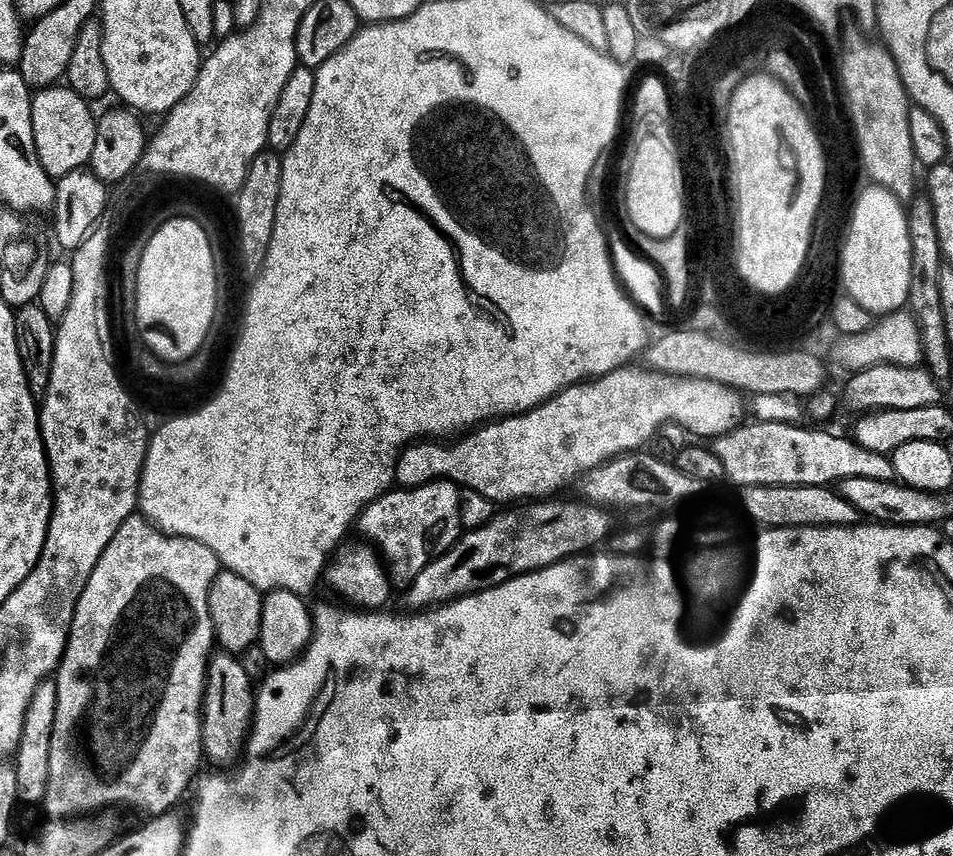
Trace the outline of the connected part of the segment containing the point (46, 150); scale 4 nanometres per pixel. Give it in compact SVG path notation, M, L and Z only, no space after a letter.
M67 86L41 88L32 97L34 142L40 165L53 178L79 172L91 161L96 141L97 117L92 117L89 101Z

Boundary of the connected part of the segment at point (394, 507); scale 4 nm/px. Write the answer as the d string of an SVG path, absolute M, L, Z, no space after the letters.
M438 480L420 488L389 490L360 513L358 529L368 539L365 541L378 549L391 579L397 585L411 585L430 561L437 556L445 556L460 541L460 494L461 489L451 480Z

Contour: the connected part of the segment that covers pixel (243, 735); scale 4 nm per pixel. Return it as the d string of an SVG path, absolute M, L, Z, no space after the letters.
M220 650L209 659L208 683L204 685L200 739L203 755L212 756L216 764L222 763L224 756L239 757L245 751L256 711L253 677L246 674L243 659L236 657L235 660L232 656L235 655L231 651Z

